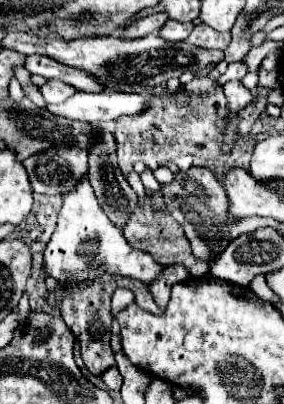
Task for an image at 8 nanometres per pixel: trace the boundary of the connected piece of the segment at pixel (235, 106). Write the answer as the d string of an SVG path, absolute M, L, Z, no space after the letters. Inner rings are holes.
M228 82L228 84L224 84L224 96L226 96L226 108L228 108L230 116L238 114L254 98L240 82Z

